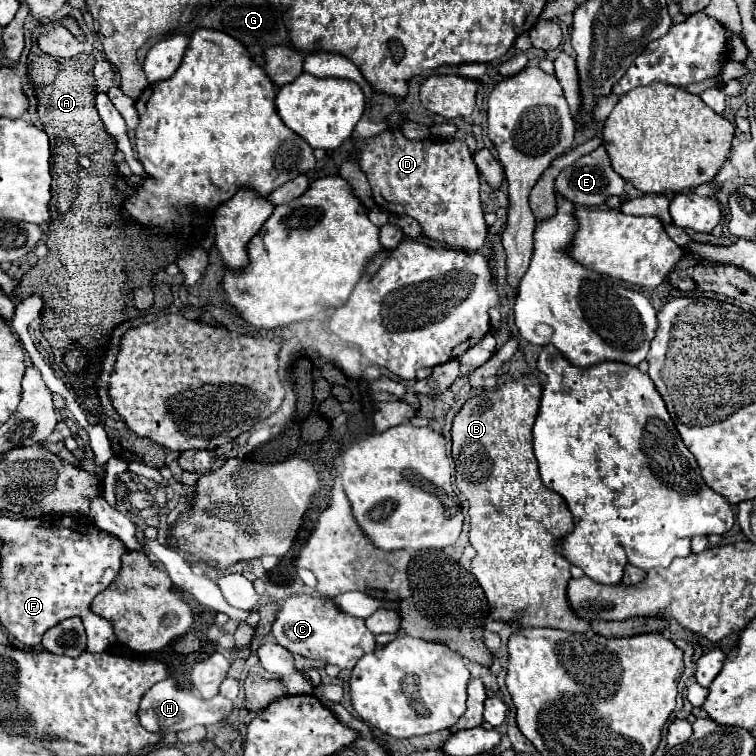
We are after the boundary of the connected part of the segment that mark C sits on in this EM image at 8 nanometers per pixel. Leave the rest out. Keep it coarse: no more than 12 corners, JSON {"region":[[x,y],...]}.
{"region":[[329,598],[281,600],[271,634],[295,654],[351,670],[375,650],[361,618]]}

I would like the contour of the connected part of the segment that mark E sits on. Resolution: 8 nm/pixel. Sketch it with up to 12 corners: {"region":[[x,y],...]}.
{"region":[[603,146],[563,168],[555,194],[599,206],[625,180]]}

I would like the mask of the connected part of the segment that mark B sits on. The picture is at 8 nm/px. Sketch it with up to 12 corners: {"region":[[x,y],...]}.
{"region":[[535,374],[453,420],[471,568],[495,620],[589,632],[543,484]]}

